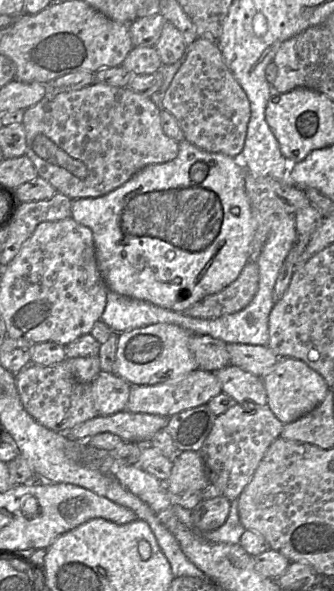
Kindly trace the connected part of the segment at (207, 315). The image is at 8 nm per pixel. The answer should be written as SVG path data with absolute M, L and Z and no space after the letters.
M249 260L238 278L218 293L193 304L184 313L193 318L213 319L244 309L254 298L259 287L259 266Z

